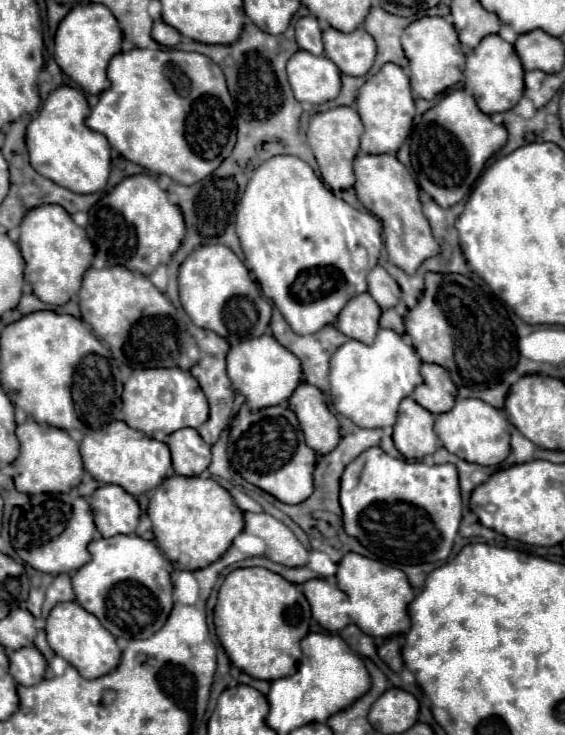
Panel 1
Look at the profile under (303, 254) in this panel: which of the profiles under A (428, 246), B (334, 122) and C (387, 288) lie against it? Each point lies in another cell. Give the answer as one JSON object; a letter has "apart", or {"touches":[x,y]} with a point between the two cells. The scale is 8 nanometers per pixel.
{"A":{"touches":[379,221]},"B":{"touches":[323,180]},"C":{"touches":[365,276]}}

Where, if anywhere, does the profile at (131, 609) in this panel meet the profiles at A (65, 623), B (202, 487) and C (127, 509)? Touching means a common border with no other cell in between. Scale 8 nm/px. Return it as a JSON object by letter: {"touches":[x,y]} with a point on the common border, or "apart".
{"A":{"touches":[96,618]},"B":{"touches":[163,554]},"C":{"touches":[117,534]}}

